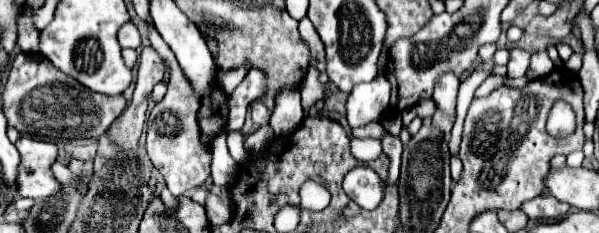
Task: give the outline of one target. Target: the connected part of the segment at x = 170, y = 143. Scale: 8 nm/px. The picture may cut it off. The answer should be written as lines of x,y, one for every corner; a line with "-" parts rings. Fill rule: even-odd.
149,27
149,41
151,47
161,55
164,63
169,65
169,81
167,81
167,93
163,101
159,101
151,113
149,113
149,125
147,125
147,155
155,169
165,177
167,187
173,195
183,195
189,189
203,187
203,183
211,175
211,151
201,141
201,129
197,123
197,95
193,95
193,89
189,87
189,81
185,79
181,67
173,57
173,52
161,35
155,31
155,27

